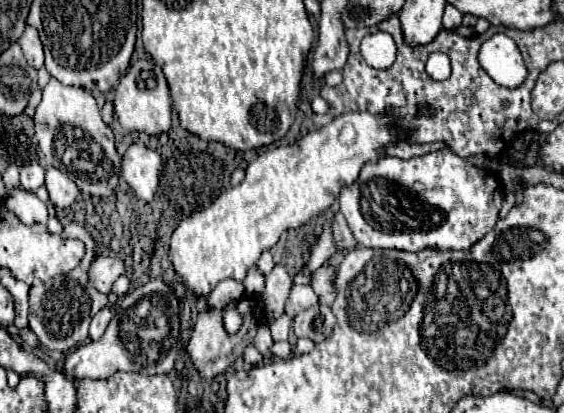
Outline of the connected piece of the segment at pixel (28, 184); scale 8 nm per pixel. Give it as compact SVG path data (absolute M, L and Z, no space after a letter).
M29 161L21 167L21 189L25 191L33 191L37 187L41 187L45 181L45 169L39 161Z

